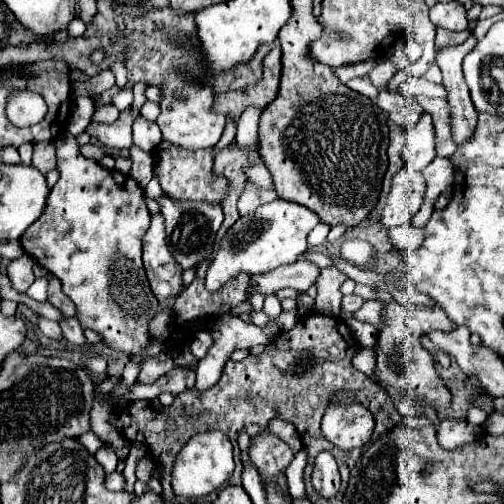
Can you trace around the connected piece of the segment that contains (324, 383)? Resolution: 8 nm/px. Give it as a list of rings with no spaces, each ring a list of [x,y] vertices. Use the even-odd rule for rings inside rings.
[[[308,313],[304,317],[298,319],[298,323],[290,329],[280,333],[270,345],[266,345],[264,353],[256,359],[246,357],[244,361],[236,363],[236,361],[228,361],[224,367],[224,373],[220,377],[220,381],[208,389],[208,391],[196,391],[186,389],[180,395],[176,395],[174,403],[170,407],[162,407],[158,403],[158,399],[154,401],[142,401],[142,399],[134,399],[134,401],[124,401],[118,395],[110,395],[110,399],[106,399],[106,403],[110,405],[110,425],[114,419],[114,427],[124,435],[136,435],[136,441],[144,443],[148,447],[148,451],[154,455],[154,459],[158,461],[160,471],[168,471],[172,465],[172,457],[176,455],[176,451],[182,447],[182,443],[186,443],[192,435],[198,435],[202,431],[222,431],[228,435],[230,443],[234,445],[234,461],[236,461],[236,469],[234,475],[230,479],[230,485],[240,485],[242,481],[242,461],[240,461],[240,449],[238,449],[238,435],[242,431],[252,431],[252,437],[260,435],[266,425],[270,423],[272,417],[280,417],[284,421],[290,421],[300,439],[302,441],[326,441],[326,437],[320,433],[320,419],[324,415],[328,397],[338,391],[340,387],[352,389],[352,395],[356,399],[360,399],[364,403],[366,409],[370,411],[386,411],[376,415],[376,421],[382,421],[382,427],[388,423],[388,427],[398,425],[398,413],[392,405],[392,401],[388,399],[388,395],[382,395],[382,389],[378,383],[374,383],[370,377],[366,377],[364,373],[360,373],[354,365],[352,365],[352,357],[360,351],[360,345],[354,341],[352,333],[348,333],[348,327],[344,325],[342,319],[332,317],[332,315],[322,315],[322,313]]]

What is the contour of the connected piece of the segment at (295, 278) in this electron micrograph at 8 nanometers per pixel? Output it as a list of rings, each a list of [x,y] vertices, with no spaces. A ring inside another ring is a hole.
[[[298,259],[296,263],[276,267],[274,271],[270,271],[266,275],[254,275],[252,283],[250,283],[250,293],[258,291],[264,295],[270,295],[276,289],[284,289],[284,287],[292,287],[292,289],[304,293],[316,283],[318,277],[320,277],[320,267],[316,263]]]

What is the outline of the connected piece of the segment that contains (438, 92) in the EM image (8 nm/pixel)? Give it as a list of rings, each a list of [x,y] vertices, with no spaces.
[[[411,77],[408,78],[400,87],[398,93],[408,98],[412,95],[426,95],[429,97],[444,97],[446,98],[447,92],[442,84],[434,84],[422,78]]]

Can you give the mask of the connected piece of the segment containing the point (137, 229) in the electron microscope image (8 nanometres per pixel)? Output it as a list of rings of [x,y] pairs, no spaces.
[[[62,131],[54,139],[54,145],[58,155],[60,179],[50,189],[46,209],[42,211],[38,223],[30,225],[24,231],[20,239],[22,249],[44,271],[60,279],[62,291],[76,305],[76,317],[82,327],[100,333],[102,343],[110,349],[122,351],[126,355],[140,353],[150,341],[148,323],[158,309],[158,299],[150,291],[142,267],[142,239],[150,227],[150,213],[144,201],[144,191],[130,175],[104,169],[98,161],[86,159],[80,153],[76,139],[68,131]]]

